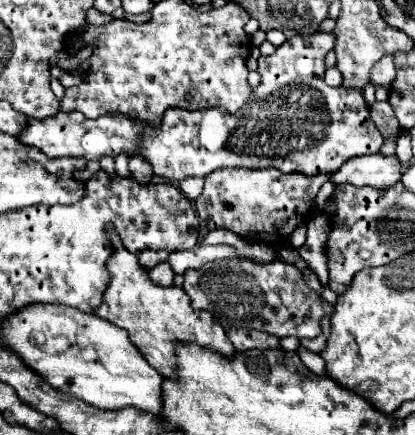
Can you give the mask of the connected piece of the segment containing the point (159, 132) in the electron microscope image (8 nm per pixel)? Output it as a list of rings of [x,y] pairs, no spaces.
[[[316,31],[312,35],[298,35],[288,39],[268,57],[258,57],[260,85],[252,89],[248,105],[242,105],[236,113],[220,113],[220,109],[202,109],[202,111],[184,111],[168,109],[164,113],[162,125],[152,127],[142,121],[124,117],[124,115],[102,115],[98,119],[88,119],[80,111],[64,113],[60,111],[48,119],[28,119],[26,127],[16,139],[24,145],[40,149],[48,157],[84,157],[88,161],[98,161],[104,155],[116,157],[122,149],[128,149],[130,155],[142,153],[152,165],[154,173],[164,179],[182,181],[188,175],[206,177],[208,173],[222,167],[244,167],[244,169],[280,169],[282,173],[336,173],[344,161],[362,155],[374,155],[380,151],[384,139],[370,119],[368,105],[360,89],[328,87],[324,83],[324,57],[334,49],[334,33]]]

